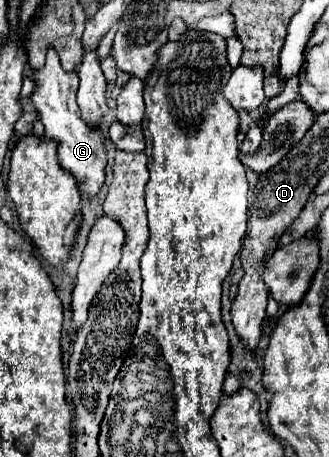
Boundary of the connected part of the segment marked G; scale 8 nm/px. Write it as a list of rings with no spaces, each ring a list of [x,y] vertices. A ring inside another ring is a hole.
[[[49,47],[47,61],[41,69],[31,71],[31,81],[35,83],[35,91],[31,93],[31,101],[37,109],[37,115],[45,127],[45,135],[49,139],[55,139],[59,143],[59,163],[63,169],[75,175],[77,183],[87,195],[95,195],[99,187],[105,181],[105,149],[103,149],[103,135],[97,129],[91,129],[83,119],[77,105],[77,87],[79,87],[79,75],[75,71],[63,71],[57,51]]]

